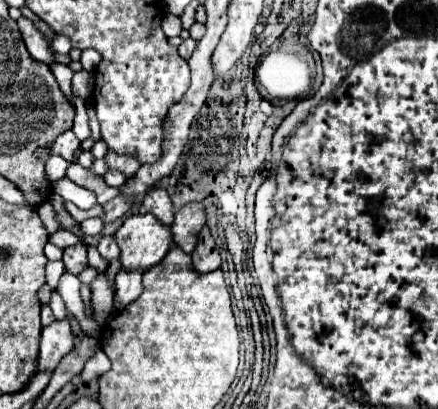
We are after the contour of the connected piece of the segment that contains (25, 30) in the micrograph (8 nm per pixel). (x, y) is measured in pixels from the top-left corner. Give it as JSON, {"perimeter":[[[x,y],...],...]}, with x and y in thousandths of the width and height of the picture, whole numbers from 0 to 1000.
{"perimeter":[[[46,42],[46,46],[41,46],[41,66],[46,66],[46,76],[50,76],[59,120],[64,120],[64,130],[68,130],[78,144],[87,144],[87,149],[96,149],[96,154],[105,154],[105,159],[128,154],[123,130],[114,125],[100,86],[96,86],[87,71],[73,71],[73,51],[68,51],[64,42]]]}

